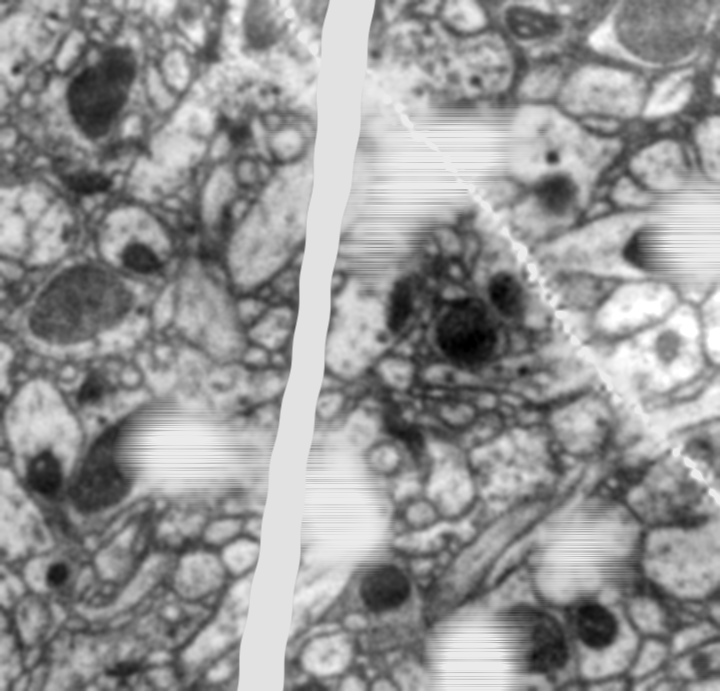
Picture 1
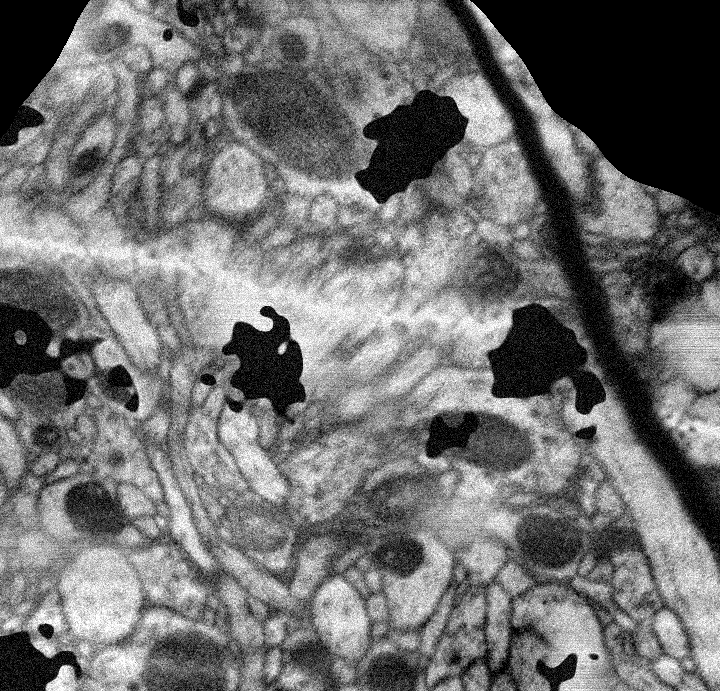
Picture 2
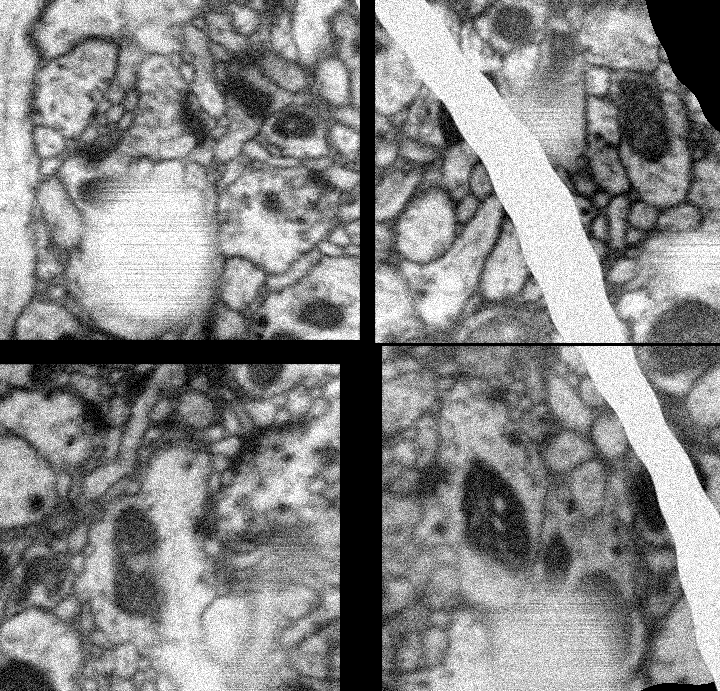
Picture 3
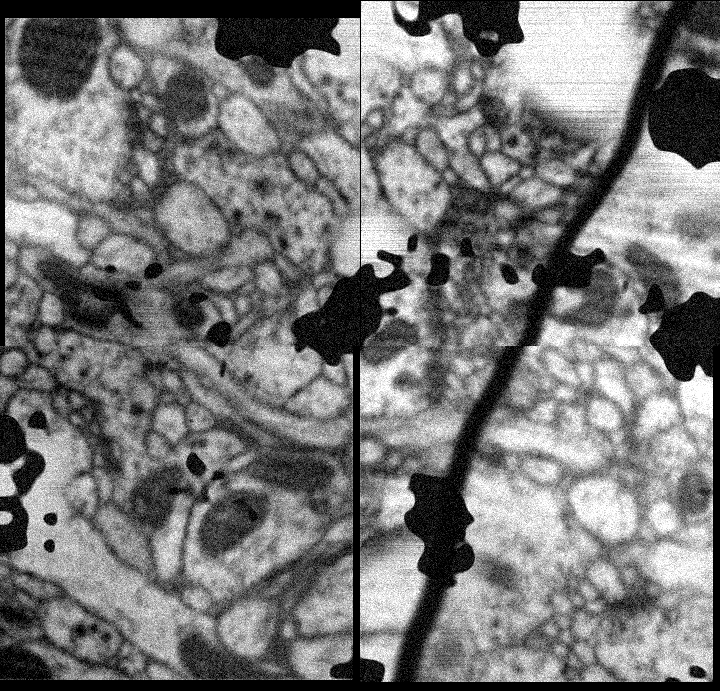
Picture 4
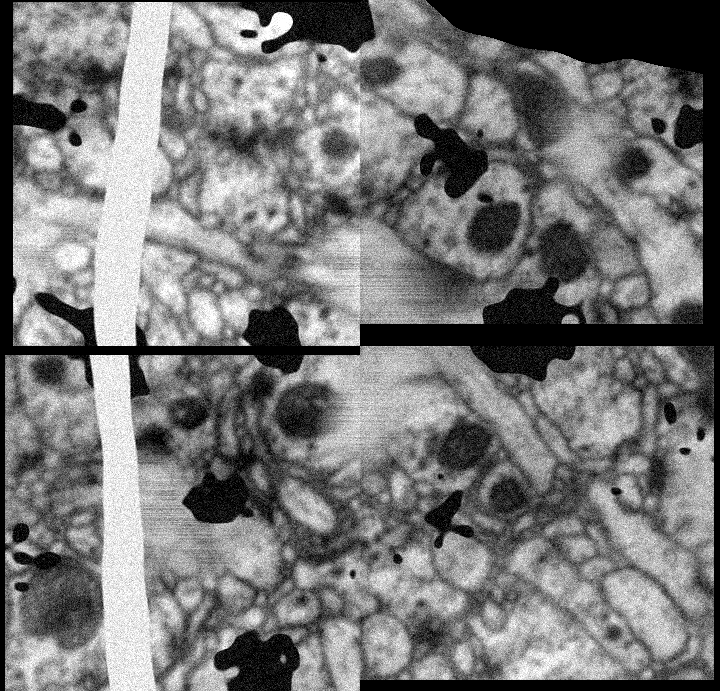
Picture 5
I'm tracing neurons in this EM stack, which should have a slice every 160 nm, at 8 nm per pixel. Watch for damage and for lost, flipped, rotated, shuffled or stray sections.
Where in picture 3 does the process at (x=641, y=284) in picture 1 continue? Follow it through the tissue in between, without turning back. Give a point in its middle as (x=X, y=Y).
(x=516, y=257)

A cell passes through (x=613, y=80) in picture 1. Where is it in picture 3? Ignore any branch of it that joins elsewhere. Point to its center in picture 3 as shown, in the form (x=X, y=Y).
(x=395, y=56)

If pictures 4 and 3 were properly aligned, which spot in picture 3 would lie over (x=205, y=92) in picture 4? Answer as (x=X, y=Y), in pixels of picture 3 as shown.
(x=528, y=42)

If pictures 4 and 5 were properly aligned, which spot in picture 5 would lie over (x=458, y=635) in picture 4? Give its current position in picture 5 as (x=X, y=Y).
(x=303, y=78)

